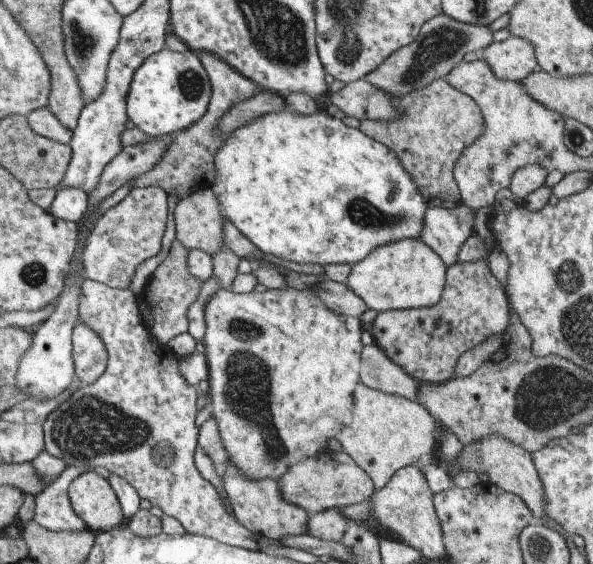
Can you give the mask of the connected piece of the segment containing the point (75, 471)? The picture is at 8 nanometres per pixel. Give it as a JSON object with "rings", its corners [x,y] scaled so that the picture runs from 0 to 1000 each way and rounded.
{"rings":[[[115,826],[74,867],[57,879],[56,924],[83,941],[118,941],[123,945],[143,940],[143,929],[125,911],[115,887],[118,855],[147,837],[148,830]]]}

